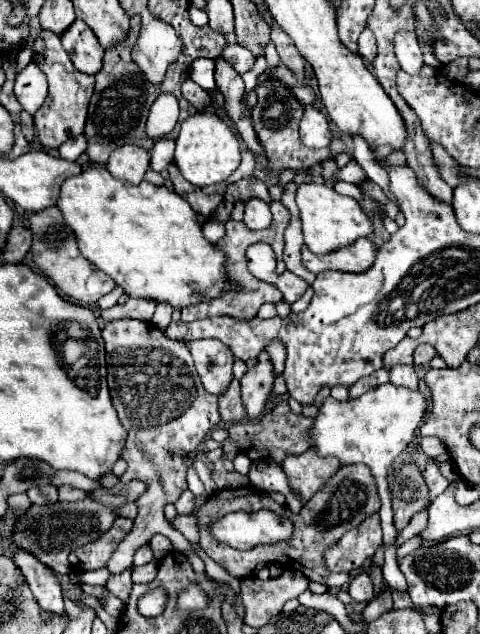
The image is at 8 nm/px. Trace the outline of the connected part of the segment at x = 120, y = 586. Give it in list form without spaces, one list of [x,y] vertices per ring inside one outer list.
[[[130,570],[122,572],[120,576],[110,576],[108,580],[108,588],[114,596],[118,596],[122,602],[128,600],[128,594],[130,594],[130,588],[132,588],[132,580],[130,580]]]

